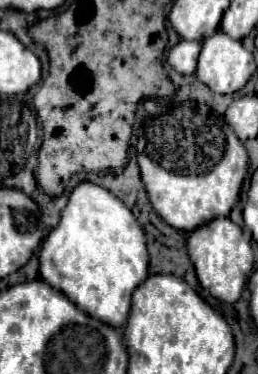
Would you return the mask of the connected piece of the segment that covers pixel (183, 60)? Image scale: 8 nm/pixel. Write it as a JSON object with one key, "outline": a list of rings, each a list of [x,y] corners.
{"outline":[[[179,40],[179,44],[175,44],[169,50],[169,64],[183,76],[195,74],[195,62],[199,58],[199,50],[201,50],[201,42],[189,42],[189,40]]]}

